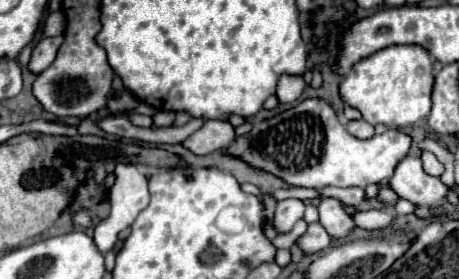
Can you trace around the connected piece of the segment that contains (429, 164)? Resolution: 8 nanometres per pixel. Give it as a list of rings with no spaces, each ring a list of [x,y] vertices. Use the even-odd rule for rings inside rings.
[[[422,151],[422,165],[424,165],[424,171],[426,171],[428,175],[434,175],[434,177],[440,177],[440,175],[442,175],[442,165],[440,165],[440,161],[434,157],[434,153]]]

